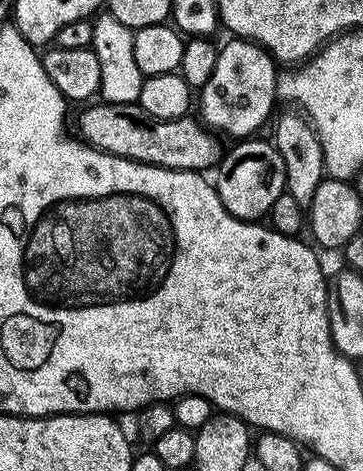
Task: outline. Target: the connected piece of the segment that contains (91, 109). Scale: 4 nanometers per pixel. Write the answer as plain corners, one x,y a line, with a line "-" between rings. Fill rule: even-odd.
90,103
83,109
86,110
78,117
76,133
93,149
165,169
207,171
206,169
210,168
213,170
221,162
224,152
224,145
218,142
221,140
207,129
201,120
193,116
156,119
148,116
137,103
133,105

